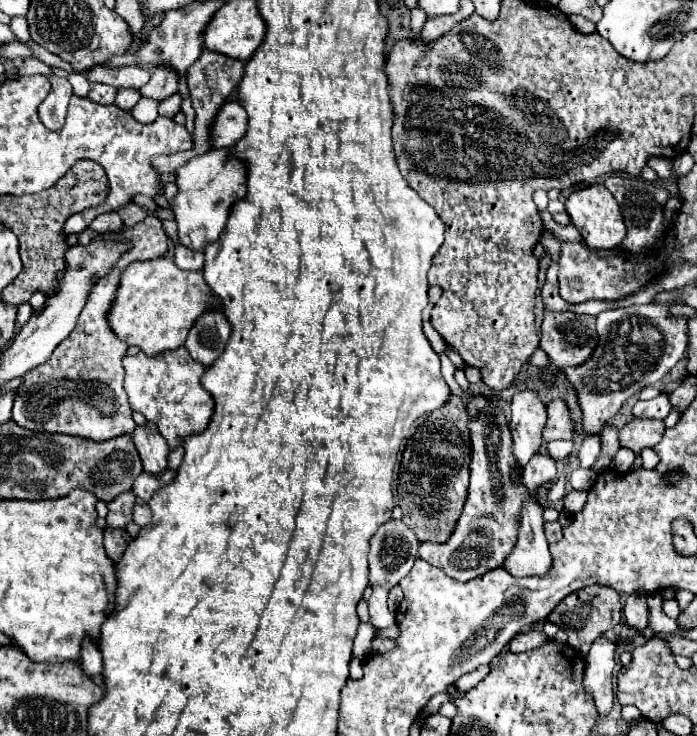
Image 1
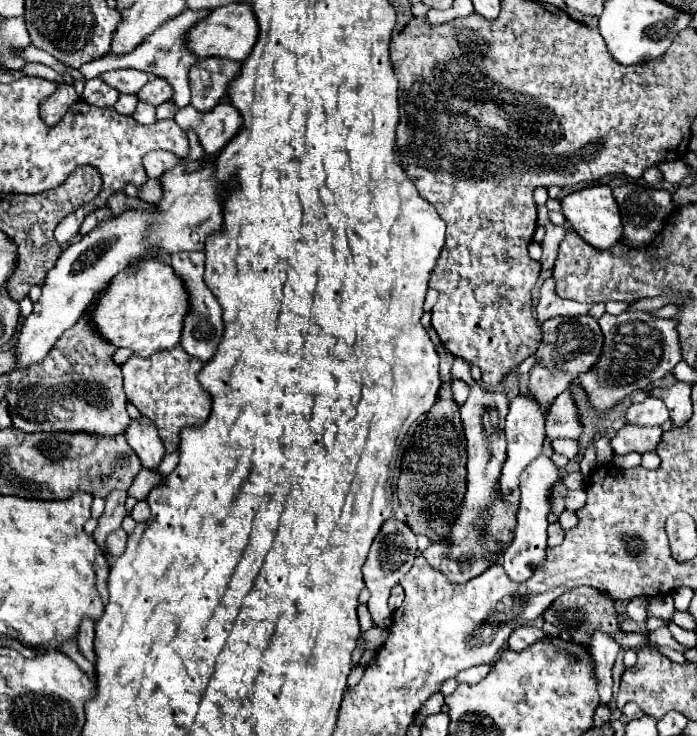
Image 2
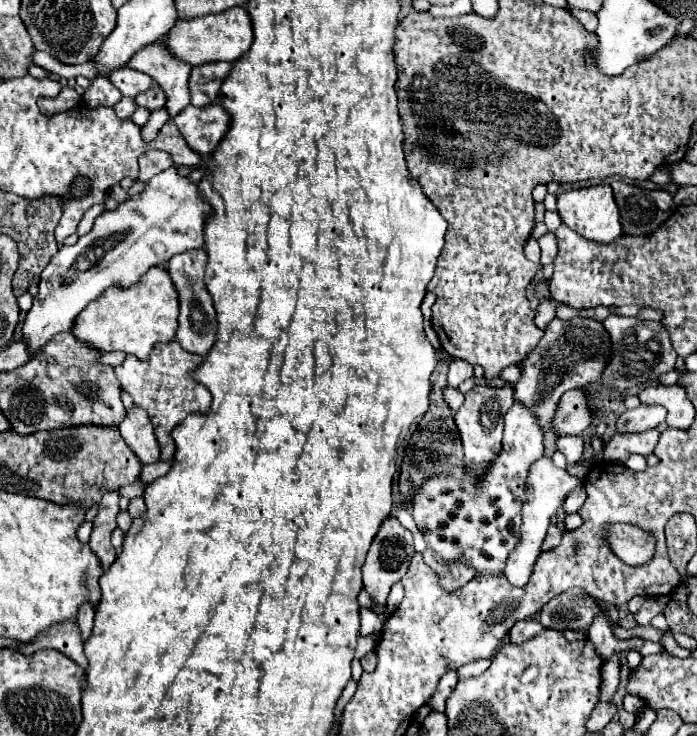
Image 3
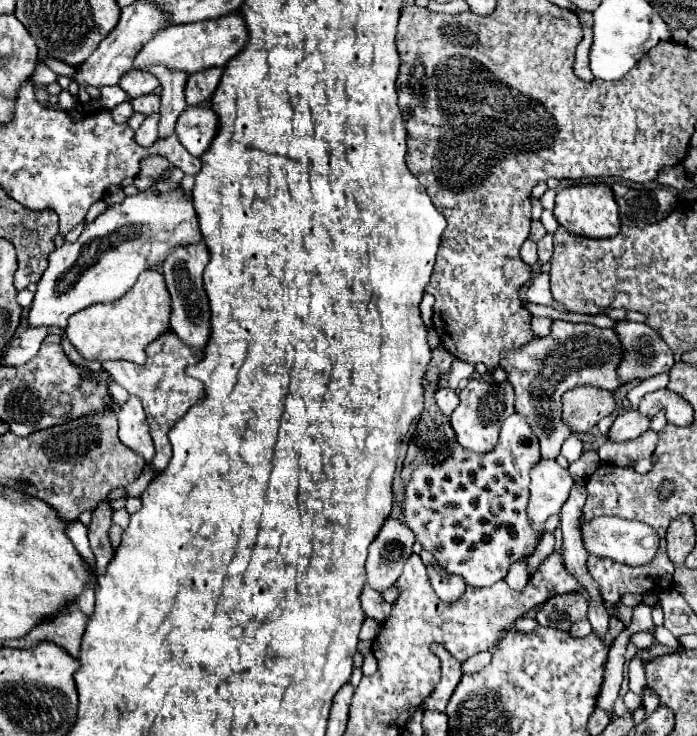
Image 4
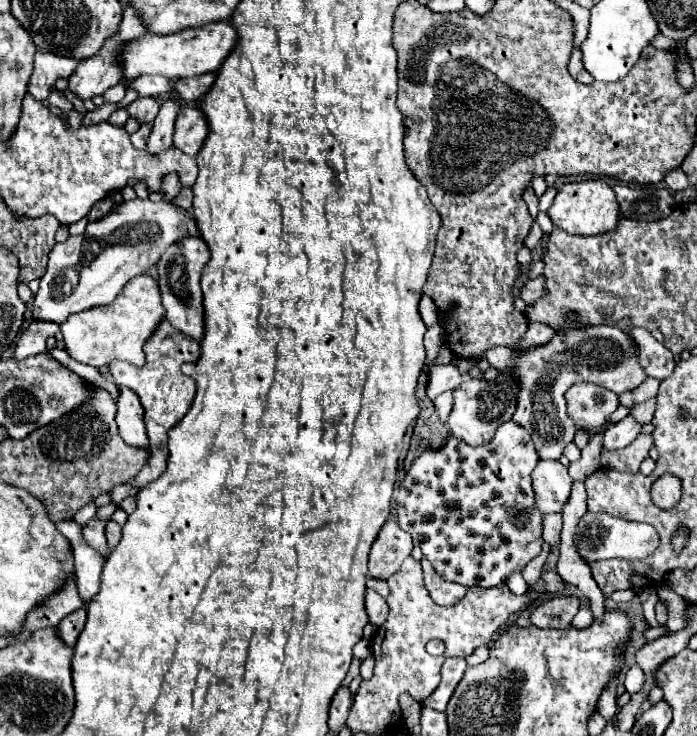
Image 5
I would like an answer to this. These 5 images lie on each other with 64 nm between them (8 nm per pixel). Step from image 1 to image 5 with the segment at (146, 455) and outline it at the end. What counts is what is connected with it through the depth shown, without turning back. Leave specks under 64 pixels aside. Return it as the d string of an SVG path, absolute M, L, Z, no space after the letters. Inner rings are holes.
M120 386L120 398L118 398L116 406L118 406L116 422L118 422L118 428L120 428L122 440L126 444L134 446L134 448L150 450L148 448L148 434L146 434L146 428L144 428L140 398L130 388Z

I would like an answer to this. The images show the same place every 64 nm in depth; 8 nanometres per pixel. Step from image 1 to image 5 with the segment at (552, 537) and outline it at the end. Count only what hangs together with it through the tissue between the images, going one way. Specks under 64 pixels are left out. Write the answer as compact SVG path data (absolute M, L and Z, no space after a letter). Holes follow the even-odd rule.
M544 542L544 546L542 546L542 552L534 558L534 560L530 560L528 564L526 564L526 568L524 568L524 580L528 582L528 586L532 584L532 582L536 582L536 578L540 576L540 572L544 570L544 564L546 564L546 560L548 560L548 556L550 556L550 552L546 552L546 550L550 550L550 546Z

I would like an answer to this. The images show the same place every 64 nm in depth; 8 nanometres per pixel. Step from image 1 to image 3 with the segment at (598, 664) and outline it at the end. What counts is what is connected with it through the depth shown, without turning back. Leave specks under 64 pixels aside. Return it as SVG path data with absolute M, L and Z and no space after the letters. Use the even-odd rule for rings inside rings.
M596 616L590 632L588 632L588 640L592 640L594 648L596 648L596 654L608 662L614 654L618 652L624 652L624 650L636 649L639 650L643 644L644 640L640 637L633 637L631 639L620 640L612 634L608 622L604 616Z

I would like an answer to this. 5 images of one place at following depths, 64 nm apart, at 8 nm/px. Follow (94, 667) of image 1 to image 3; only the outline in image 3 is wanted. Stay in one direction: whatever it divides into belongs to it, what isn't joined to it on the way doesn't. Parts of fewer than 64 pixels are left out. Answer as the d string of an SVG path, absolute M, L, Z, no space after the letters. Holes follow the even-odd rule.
M82 604L80 612L78 612L78 628L82 634L82 642L88 640L88 636L92 634L92 622L94 622L94 610L90 604Z

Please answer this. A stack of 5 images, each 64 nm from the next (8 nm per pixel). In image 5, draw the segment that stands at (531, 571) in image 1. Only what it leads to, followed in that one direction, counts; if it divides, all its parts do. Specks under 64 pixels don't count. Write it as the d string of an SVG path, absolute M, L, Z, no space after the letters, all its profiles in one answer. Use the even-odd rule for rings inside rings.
M540 460L536 470L532 472L536 510L542 516L561 512L562 506L570 496L570 486L572 486L572 478L568 468L564 468L558 460L550 460L544 464ZM518 572L518 574L512 574L512 576L508 578L508 588L510 588L512 594L524 594L524 592L528 590L528 584L526 584L526 580L522 578L522 574Z

